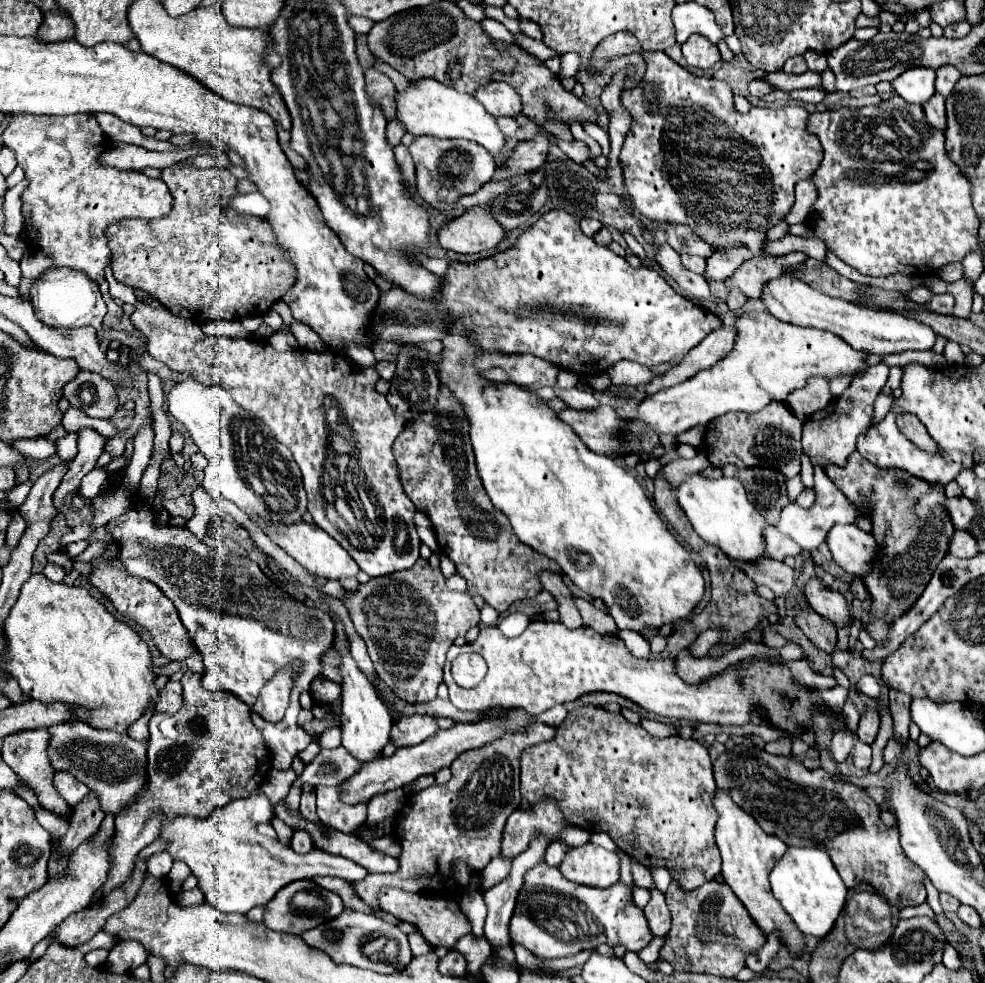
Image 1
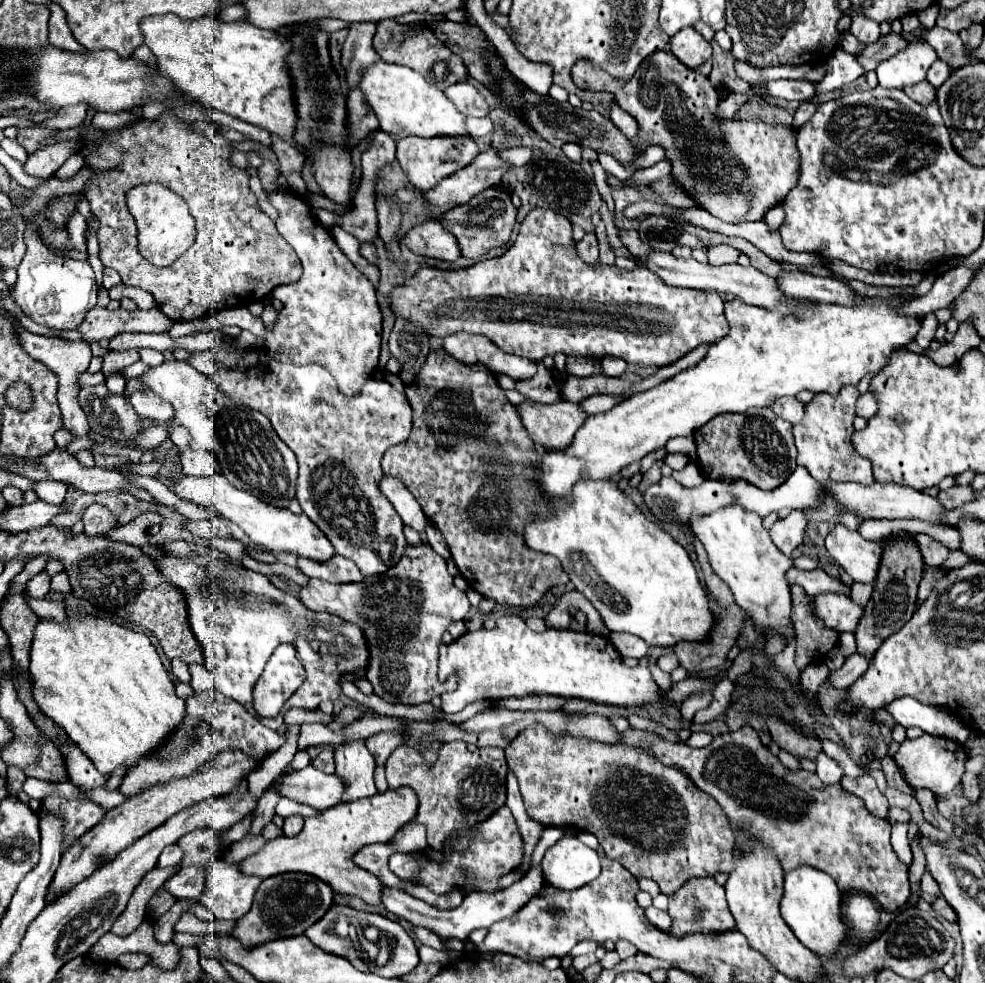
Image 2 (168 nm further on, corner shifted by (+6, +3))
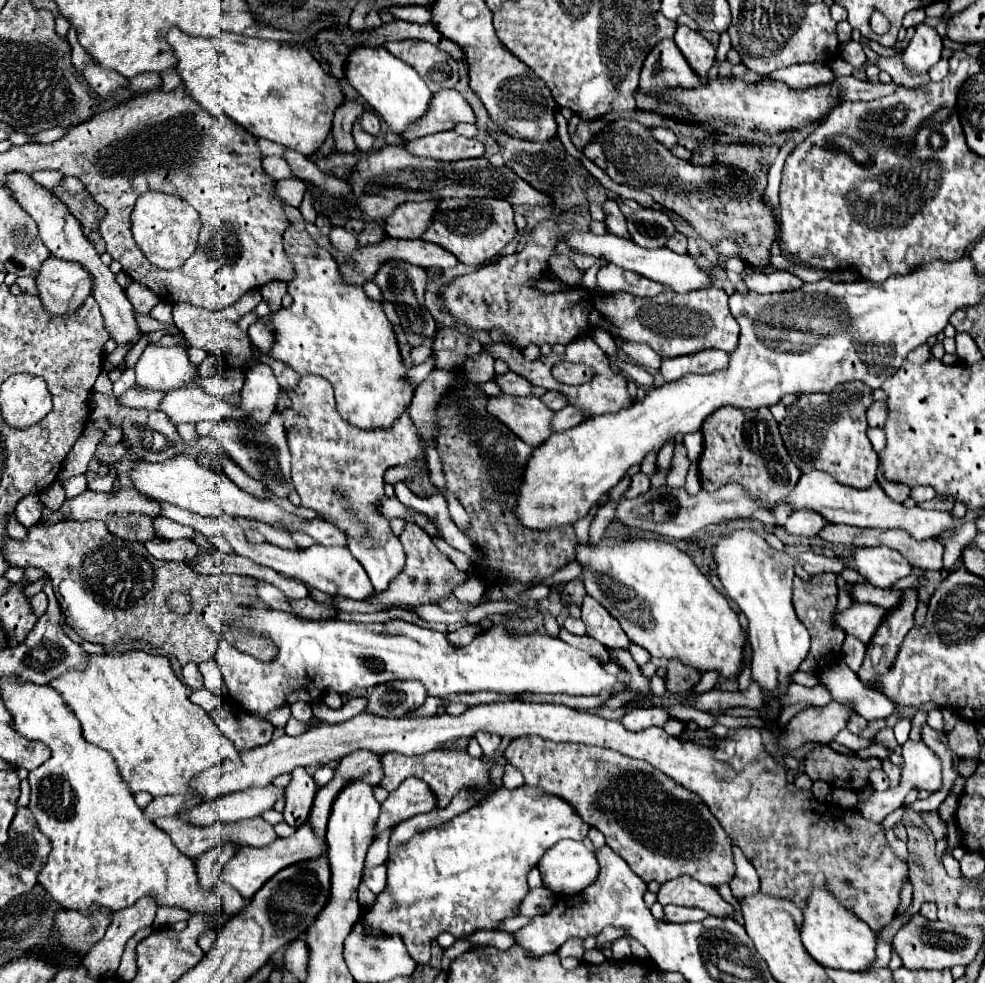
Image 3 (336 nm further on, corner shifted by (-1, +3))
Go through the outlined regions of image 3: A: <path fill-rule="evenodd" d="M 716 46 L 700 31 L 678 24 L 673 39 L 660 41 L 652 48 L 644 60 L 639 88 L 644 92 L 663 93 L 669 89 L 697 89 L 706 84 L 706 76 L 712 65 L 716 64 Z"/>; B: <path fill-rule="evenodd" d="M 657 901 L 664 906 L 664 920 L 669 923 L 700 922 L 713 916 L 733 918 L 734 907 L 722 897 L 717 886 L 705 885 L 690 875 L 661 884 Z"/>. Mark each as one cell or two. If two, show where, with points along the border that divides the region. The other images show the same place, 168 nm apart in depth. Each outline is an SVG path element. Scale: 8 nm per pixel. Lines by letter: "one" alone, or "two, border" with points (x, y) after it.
A: two, border (673, 39), (673, 42), (689, 66), (705, 81)
B: two, border (664, 906), (671, 903), (697, 907), (709, 915)

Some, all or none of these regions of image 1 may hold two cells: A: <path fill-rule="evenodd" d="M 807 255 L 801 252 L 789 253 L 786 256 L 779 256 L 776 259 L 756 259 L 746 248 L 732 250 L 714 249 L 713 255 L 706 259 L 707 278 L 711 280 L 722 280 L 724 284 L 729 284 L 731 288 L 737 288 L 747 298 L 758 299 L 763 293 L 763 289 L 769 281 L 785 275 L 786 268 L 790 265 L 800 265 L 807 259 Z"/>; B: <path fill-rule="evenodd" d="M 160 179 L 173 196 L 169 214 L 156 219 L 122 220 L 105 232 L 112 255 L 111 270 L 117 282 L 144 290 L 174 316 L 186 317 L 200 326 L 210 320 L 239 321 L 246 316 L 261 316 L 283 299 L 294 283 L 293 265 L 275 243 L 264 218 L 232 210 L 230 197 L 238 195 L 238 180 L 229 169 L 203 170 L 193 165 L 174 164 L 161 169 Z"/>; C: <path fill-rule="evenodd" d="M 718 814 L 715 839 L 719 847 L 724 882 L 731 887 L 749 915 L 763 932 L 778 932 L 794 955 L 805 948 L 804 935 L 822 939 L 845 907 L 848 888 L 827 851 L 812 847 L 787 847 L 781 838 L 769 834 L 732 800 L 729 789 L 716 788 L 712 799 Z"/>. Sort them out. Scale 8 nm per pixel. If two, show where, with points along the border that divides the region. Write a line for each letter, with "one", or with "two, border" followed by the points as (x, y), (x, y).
A: two, border (752, 258), (743, 261), (723, 280)
B: one
C: two, border (788, 847), (770, 869), (768, 876), (769, 887), (782, 909), (804, 934)

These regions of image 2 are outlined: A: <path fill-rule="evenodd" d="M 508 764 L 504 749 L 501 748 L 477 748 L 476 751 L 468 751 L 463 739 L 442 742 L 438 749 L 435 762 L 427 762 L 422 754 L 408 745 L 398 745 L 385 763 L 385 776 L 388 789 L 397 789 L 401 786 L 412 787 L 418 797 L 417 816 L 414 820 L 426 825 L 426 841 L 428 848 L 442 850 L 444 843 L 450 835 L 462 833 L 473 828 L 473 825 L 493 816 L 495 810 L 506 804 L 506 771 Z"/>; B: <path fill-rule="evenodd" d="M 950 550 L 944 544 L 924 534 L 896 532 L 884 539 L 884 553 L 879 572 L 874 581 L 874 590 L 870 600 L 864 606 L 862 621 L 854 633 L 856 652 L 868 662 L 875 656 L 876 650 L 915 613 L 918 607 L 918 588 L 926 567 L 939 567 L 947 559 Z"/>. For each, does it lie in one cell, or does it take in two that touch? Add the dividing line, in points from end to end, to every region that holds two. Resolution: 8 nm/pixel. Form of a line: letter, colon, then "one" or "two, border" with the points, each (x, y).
A: one
B: two, border (911, 535), (920, 553), (922, 562), (926, 566)

